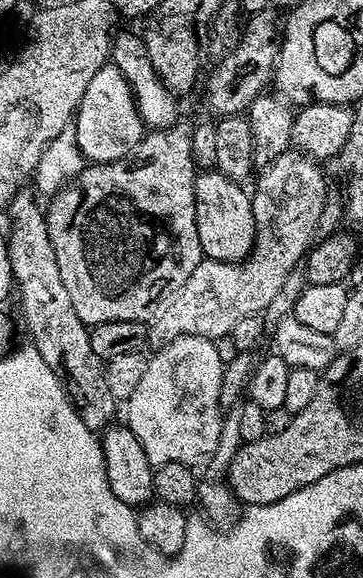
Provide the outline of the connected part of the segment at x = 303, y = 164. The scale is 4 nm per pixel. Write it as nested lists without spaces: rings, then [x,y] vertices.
[[[289,150],[274,158],[274,162],[270,162],[265,168],[259,169],[255,177],[256,189],[251,189],[250,192],[256,223],[256,237],[251,256],[234,264],[201,259],[200,264],[194,266],[194,274],[190,274],[190,278],[186,278],[186,282],[182,282],[178,290],[160,299],[152,319],[147,321],[146,336],[151,343],[153,340],[153,345],[168,344],[179,336],[204,336],[215,342],[220,336],[231,334],[241,318],[255,316],[268,309],[270,302],[274,302],[274,294],[282,290],[288,275],[297,269],[320,229],[324,201],[330,194],[328,184],[324,181],[324,172],[320,168],[323,167],[311,156],[299,150]]]

